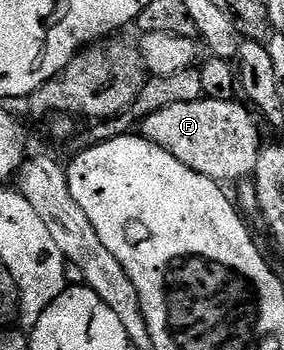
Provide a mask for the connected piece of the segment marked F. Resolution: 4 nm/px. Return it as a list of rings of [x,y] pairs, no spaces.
[[[204,98],[193,103],[165,106],[144,117],[140,121],[139,132],[195,173],[205,174],[211,180],[226,184],[231,180],[238,182],[248,179],[256,168],[263,141],[259,138],[252,111],[238,102],[234,99],[217,101]]]

